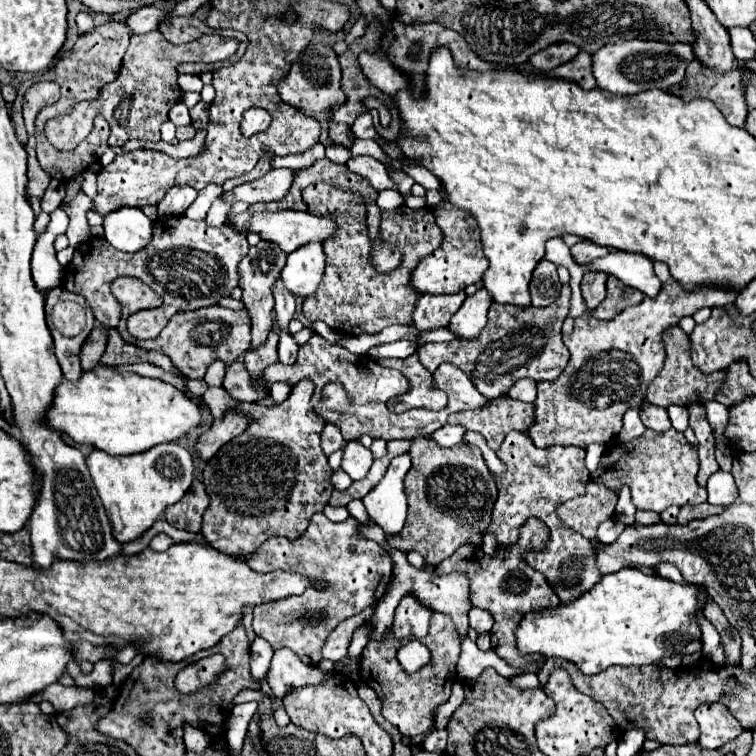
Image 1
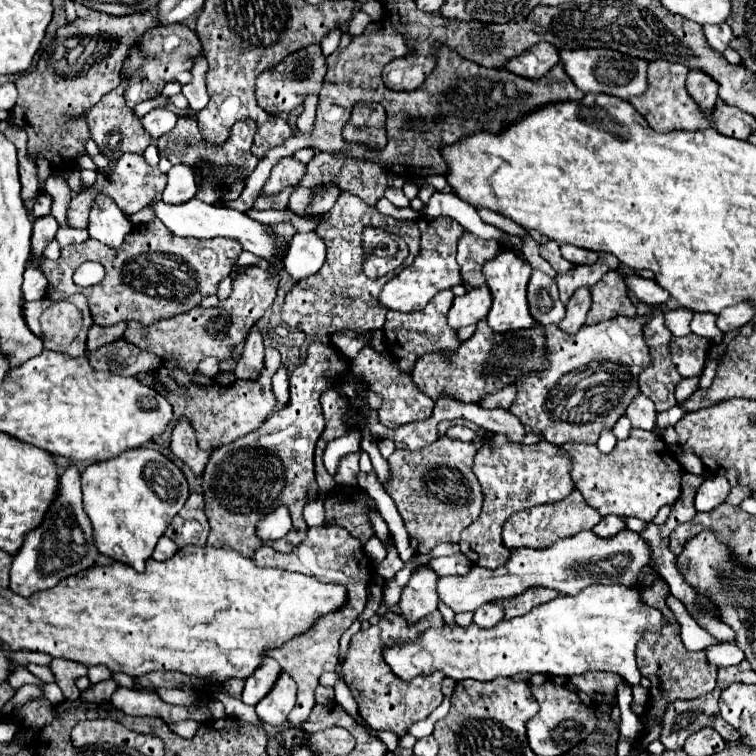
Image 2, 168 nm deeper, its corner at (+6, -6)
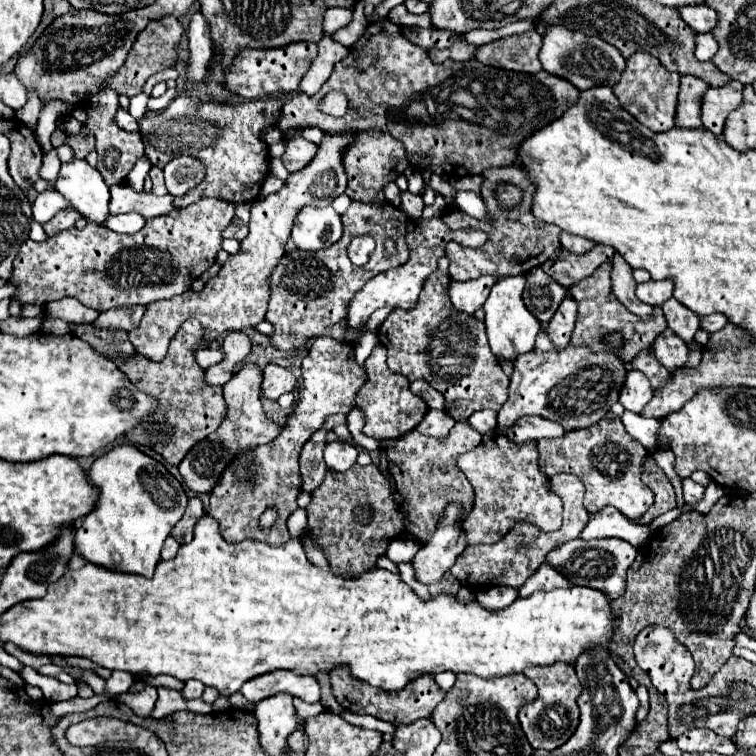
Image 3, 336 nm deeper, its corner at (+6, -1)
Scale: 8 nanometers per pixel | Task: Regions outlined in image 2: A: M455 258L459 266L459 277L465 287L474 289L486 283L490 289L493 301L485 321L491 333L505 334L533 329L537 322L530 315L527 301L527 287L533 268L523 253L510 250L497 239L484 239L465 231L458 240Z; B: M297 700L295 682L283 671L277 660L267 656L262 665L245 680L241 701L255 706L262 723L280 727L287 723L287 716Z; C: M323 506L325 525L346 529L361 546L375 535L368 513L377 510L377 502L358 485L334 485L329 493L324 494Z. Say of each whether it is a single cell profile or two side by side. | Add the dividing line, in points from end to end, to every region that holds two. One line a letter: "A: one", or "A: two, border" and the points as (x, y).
A: two, border (509, 250), (503, 250), (495, 257), (490, 258), (482, 266), (485, 282)
B: two, border (283, 671), (272, 688), (255, 707)
C: one

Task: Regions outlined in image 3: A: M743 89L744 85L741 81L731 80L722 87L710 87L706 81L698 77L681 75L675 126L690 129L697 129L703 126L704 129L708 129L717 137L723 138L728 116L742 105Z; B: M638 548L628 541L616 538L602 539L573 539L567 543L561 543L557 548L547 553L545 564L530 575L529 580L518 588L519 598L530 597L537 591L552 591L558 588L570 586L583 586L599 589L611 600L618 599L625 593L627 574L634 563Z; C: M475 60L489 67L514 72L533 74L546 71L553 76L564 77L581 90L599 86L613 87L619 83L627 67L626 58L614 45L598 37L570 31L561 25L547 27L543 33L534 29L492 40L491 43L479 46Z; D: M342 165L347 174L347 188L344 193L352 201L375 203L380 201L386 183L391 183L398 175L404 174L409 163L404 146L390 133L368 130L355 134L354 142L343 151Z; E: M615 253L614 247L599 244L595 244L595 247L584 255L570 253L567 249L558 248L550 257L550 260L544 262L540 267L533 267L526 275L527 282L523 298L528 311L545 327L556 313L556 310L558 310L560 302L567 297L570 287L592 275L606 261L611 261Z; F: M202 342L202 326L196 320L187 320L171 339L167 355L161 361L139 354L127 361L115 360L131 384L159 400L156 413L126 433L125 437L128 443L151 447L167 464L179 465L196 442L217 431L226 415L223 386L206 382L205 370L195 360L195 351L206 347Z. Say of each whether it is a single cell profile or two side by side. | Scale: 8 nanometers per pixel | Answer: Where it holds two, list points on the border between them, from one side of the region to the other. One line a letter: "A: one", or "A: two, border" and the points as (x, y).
A: two, border (710, 88), (701, 96), (700, 114), (703, 125)
B: two, border (545, 564), (548, 563), (555, 568), (571, 585)
C: two, border (543, 33), (538, 53), (538, 60), (543, 70)
D: one
E: two, border (542, 266), (554, 279), (567, 291)
F: one

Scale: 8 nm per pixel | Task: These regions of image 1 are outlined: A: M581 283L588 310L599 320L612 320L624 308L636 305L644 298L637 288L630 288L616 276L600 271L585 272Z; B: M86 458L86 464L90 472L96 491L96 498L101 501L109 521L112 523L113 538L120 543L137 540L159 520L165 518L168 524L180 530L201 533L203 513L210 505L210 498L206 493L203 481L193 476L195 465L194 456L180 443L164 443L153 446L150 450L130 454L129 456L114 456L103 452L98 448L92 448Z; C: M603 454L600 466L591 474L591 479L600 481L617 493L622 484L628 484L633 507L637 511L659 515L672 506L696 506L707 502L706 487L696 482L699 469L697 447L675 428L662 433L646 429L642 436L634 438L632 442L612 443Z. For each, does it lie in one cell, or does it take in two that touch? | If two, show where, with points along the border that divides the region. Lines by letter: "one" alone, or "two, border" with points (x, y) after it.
A: two, border (609, 275), (605, 282), (605, 295), (599, 304), (589, 311)
B: two, border (194, 478), (182, 497), (164, 510), (163, 516)
C: one

